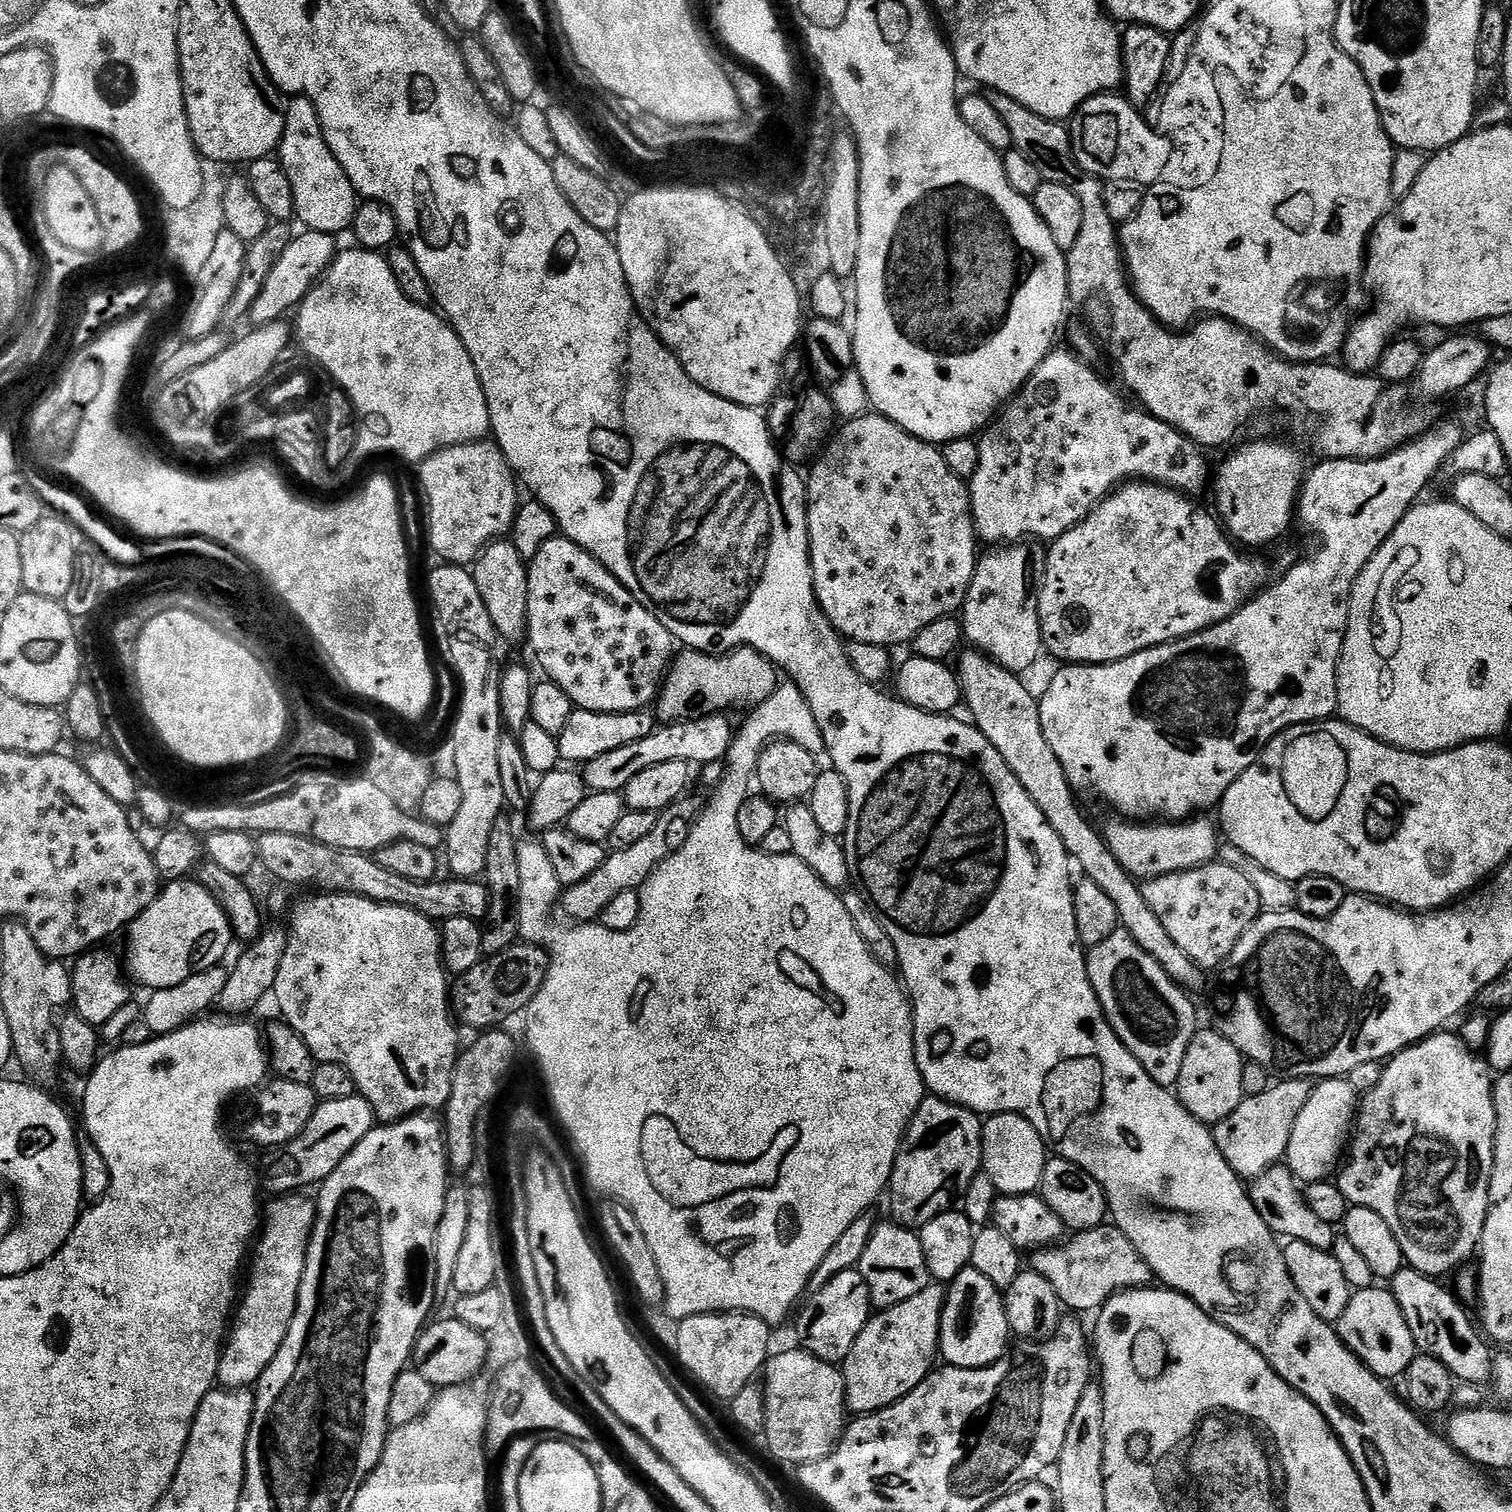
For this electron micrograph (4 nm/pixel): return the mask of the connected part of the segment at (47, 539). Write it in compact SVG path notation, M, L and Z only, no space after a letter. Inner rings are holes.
M59 514L45 515L30 530L19 533L22 554L22 589L29 596L63 601L70 582L76 577L76 561L81 555L81 537L69 519Z

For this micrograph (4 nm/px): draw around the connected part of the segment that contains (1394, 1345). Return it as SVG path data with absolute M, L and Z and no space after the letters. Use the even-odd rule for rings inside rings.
M1373 1286L1353 1291L1350 1302L1342 1314L1342 1318L1335 1321L1336 1333L1340 1341L1348 1347L1375 1376L1403 1377L1404 1372L1418 1355L1414 1342L1414 1334L1410 1334L1410 1326L1406 1326L1406 1318L1402 1314L1402 1306L1394 1298L1394 1294L1387 1287Z

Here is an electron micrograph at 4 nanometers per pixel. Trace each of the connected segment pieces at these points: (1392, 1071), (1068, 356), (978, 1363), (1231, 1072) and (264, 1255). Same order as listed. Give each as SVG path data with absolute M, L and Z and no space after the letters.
M1441 1030L1419 1044L1412 1044L1403 1048L1396 1056L1391 1057L1383 1065L1384 1073L1378 1078L1378 1086L1374 1086L1369 1092L1363 1093L1358 1104L1358 1111L1354 1121L1354 1131L1350 1136L1350 1147L1346 1152L1346 1159L1339 1169L1338 1187L1342 1195L1348 1199L1349 1205L1358 1208L1374 1210L1386 1221L1386 1226L1394 1230L1394 1238L1398 1238L1398 1246L1402 1246L1404 1263L1409 1268L1418 1270L1424 1276L1444 1278L1444 1275L1455 1273L1463 1269L1468 1259L1477 1255L1480 1247L1480 1239L1486 1226L1486 1214L1490 1202L1490 1178L1494 1166L1494 1142L1496 1141L1496 1115L1494 1114L1494 1098L1492 1097L1493 1077L1489 1075L1487 1059L1480 1060L1475 1051L1460 1041L1459 1035L1452 1030Z
M1057 347L1048 353L1046 359L1032 371L1032 377L1024 383L1023 388L1008 401L1003 411L991 421L987 431L979 437L980 457L978 458L978 470L971 478L968 497L972 503L972 521L976 527L977 537L983 543L985 540L988 546L1004 546L1009 542L1024 542L1029 538L1033 541L1045 540L1045 542L1057 540L1059 536L1066 534L1066 530L1070 530L1075 524L1082 523L1092 513L1092 509L1108 497L1108 493L1115 492L1120 485L1129 482L1141 480L1154 484L1163 484L1185 494L1197 494L1196 492L1203 490L1204 483L1207 480L1209 483L1210 468L1208 472L1208 464L1204 461L1205 453L1200 445L1192 440L1187 440L1181 432L1176 432L1169 424L1154 418L1148 412L1143 410L1135 412L1102 377L1092 370L1091 366L1088 365L1091 363L1085 362L1067 347L1064 347L1065 349L1059 348Z
M964 1268L958 1278L950 1281L944 1294L939 1351L943 1363L953 1368L989 1368L994 1362L1005 1359L1009 1351L1008 1336L1008 1315L1001 1288L994 1286L986 1274L978 1274L976 1268Z
M1197 1031L1186 1050L1186 1058L1182 1058L1182 1074L1178 1074L1175 1095L1179 1096L1187 1112L1194 1114L1194 1118L1215 1126L1245 1099L1242 1090L1242 1070L1245 1063L1234 1042L1227 1040L1221 1032Z
M284 1194L281 1200L267 1205L262 1227L250 1256L252 1269L248 1272L248 1289L243 1289L238 1307L230 1320L226 1343L220 1353L217 1381L226 1388L248 1388L274 1362L274 1354L282 1346L296 1313L302 1274L306 1266L308 1243L316 1221L316 1206L304 1194Z

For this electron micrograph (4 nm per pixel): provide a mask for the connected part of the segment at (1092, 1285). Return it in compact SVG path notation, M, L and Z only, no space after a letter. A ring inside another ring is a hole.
M1105 1222L1097 1228L1077 1232L1071 1238L1065 1239L1062 1246L1035 1249L1030 1264L1031 1271L1054 1286L1054 1294L1058 1294L1065 1309L1095 1313L1114 1293L1153 1283L1154 1277L1150 1266L1146 1266L1146 1258L1134 1250L1134 1242L1130 1242L1115 1224Z

